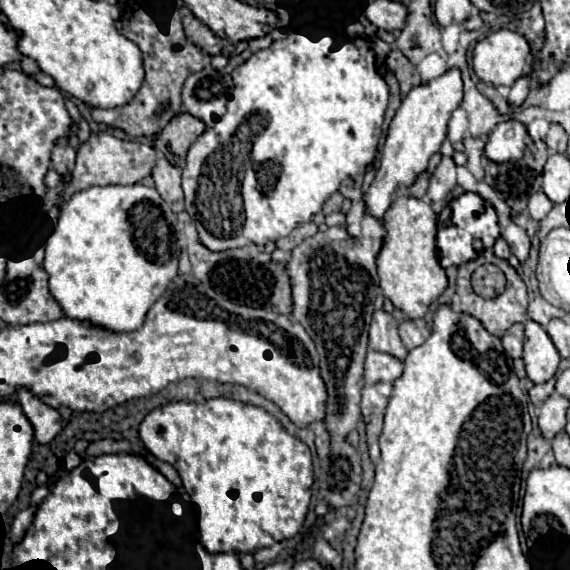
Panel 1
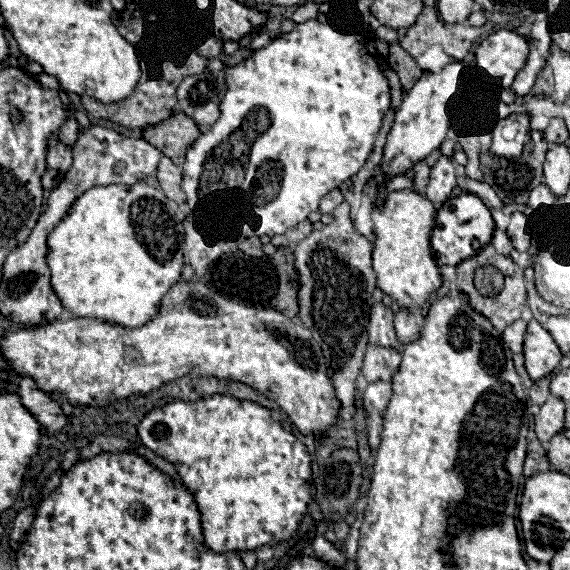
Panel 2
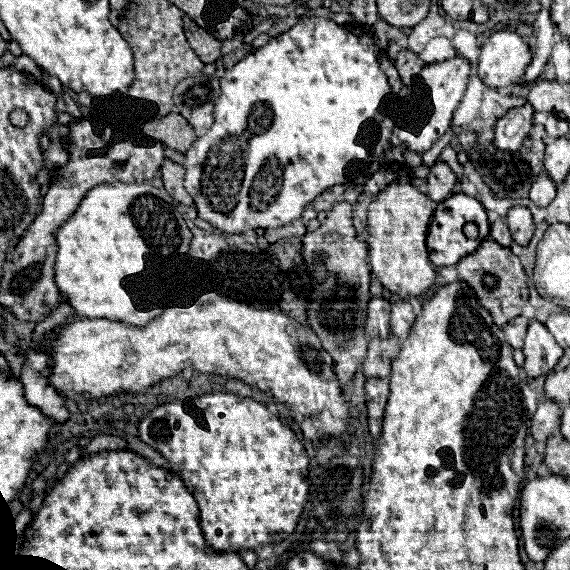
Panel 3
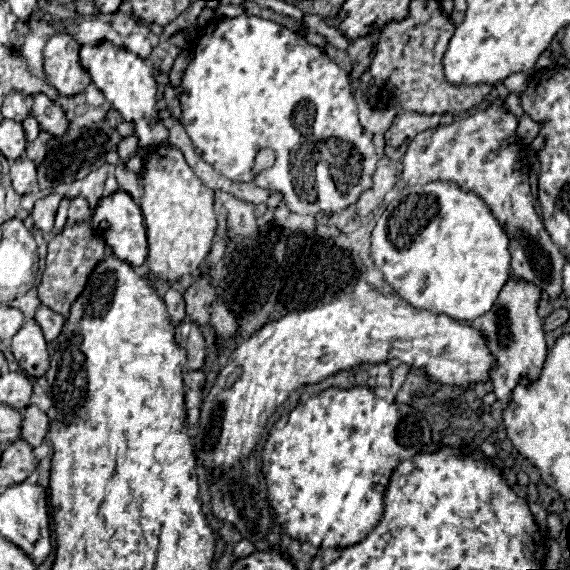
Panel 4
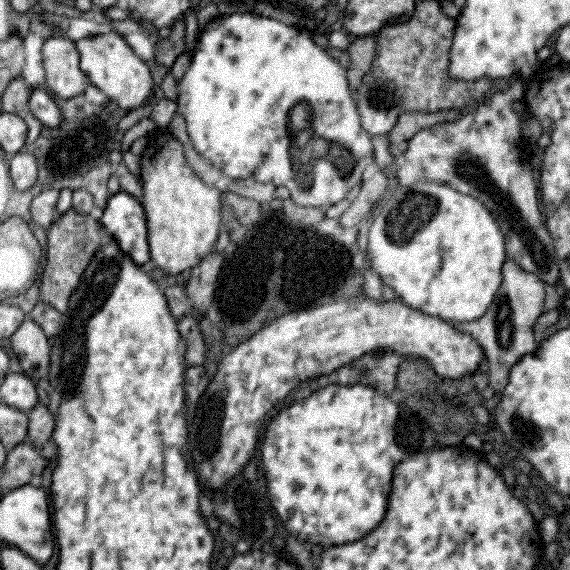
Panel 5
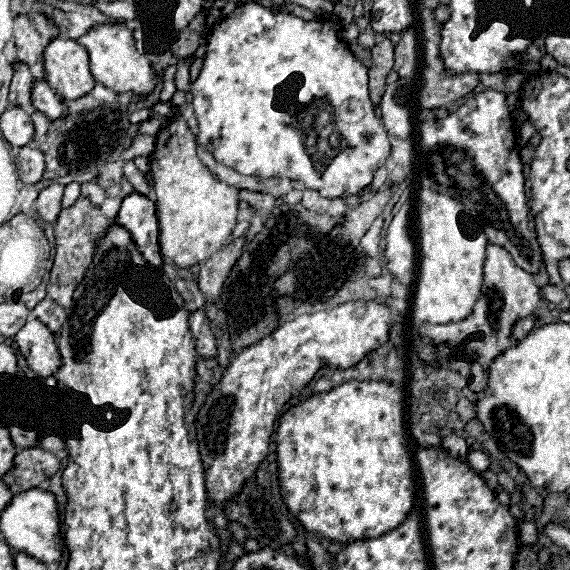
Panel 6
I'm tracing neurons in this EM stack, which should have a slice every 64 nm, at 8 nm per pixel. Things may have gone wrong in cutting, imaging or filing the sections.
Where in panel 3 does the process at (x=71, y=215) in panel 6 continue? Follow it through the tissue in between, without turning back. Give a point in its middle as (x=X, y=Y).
(x=504, y=303)

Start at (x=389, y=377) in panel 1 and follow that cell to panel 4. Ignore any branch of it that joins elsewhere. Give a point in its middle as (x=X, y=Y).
(x=187, y=333)

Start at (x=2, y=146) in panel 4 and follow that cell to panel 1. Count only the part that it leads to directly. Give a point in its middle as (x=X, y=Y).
(x=558, y=175)

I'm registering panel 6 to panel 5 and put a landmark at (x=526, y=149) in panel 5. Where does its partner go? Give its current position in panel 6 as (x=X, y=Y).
(x=513, y=150)

